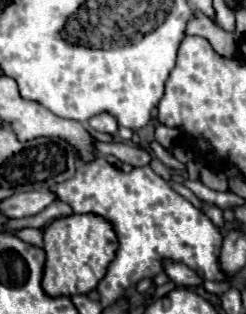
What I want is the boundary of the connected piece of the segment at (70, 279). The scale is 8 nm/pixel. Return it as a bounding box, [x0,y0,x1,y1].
[42,215,118,297]

